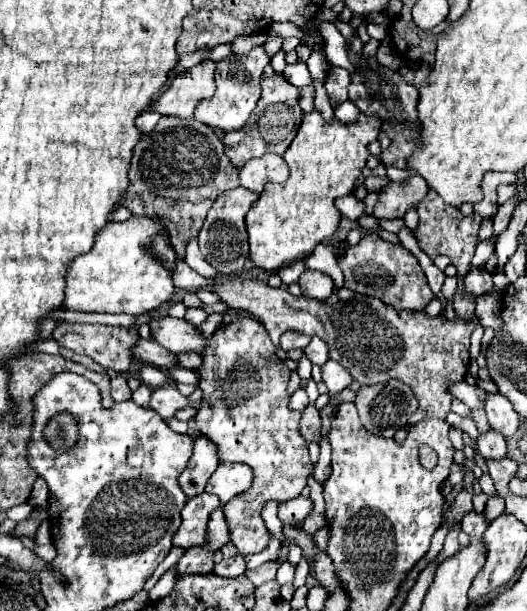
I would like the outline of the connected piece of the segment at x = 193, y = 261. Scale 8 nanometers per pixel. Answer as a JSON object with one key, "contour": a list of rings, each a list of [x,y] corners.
{"contour":[[[190,240],[188,242],[188,248],[186,248],[186,264],[196,270],[200,276],[204,276],[206,280],[214,280],[218,276],[218,272],[204,260],[204,256],[200,254],[198,250],[198,242],[196,240]]]}

